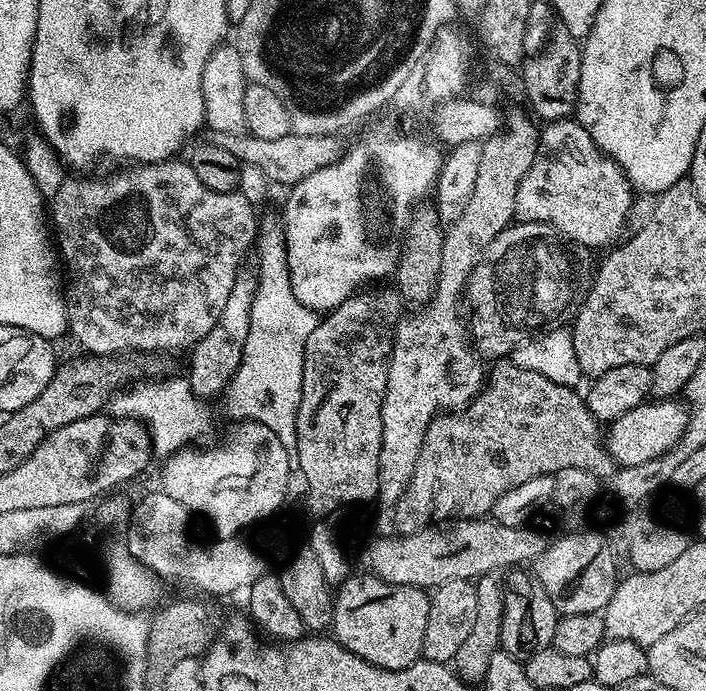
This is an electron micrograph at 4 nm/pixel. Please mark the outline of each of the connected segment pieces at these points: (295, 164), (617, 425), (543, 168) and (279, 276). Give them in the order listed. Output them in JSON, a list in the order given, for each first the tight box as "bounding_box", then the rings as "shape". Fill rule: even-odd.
[{"bounding_box":[215,132,346,186],"shape":[[[292,132],[291,135],[282,138],[260,138],[251,134],[232,135],[230,133],[215,133],[215,143],[221,144],[226,150],[230,150],[230,154],[234,154],[245,165],[252,165],[264,172],[269,181],[277,180],[280,184],[288,184],[287,186],[295,186],[302,178],[306,178],[310,174],[314,174],[314,170],[322,170],[322,166],[330,166],[340,161],[344,155],[346,148],[342,143],[341,137],[336,134],[326,136],[307,136],[301,132]]]},{"bounding_box":[606,398,689,468],"shape":[[[656,398],[611,421],[606,428],[606,443],[613,460],[625,468],[654,462],[675,448],[688,426],[689,409],[676,398]],[[653,403],[653,404],[652,404]],[[684,407],[684,408],[683,408]]]},{"bounding_box":[517,118,634,250],"shape":[[[576,118],[545,123],[540,133],[540,143],[542,151],[518,188],[517,217],[524,222],[553,224],[569,240],[576,240],[593,250],[615,245],[621,239],[620,231],[632,212],[634,195],[633,186],[628,181],[628,175],[620,168],[620,163],[596,145],[594,138],[590,138],[588,131]]]},{"bounding_box":[226,215,318,454],"shape":[[[279,215],[268,216],[265,220],[263,217],[259,221],[257,250],[260,272],[250,310],[250,334],[246,336],[244,358],[227,386],[226,397],[233,414],[240,416],[236,418],[265,424],[278,434],[282,446],[292,454],[297,451],[296,419],[302,398],[306,338],[314,334],[318,316],[301,302],[292,289],[284,226]]]}]

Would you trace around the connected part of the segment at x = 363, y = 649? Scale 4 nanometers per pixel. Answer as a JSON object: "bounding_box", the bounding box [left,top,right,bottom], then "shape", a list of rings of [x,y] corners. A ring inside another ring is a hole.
{"bounding_box":[330,575,429,668],"shape":[[[349,575],[335,593],[334,619],[330,625],[331,631],[336,631],[335,640],[380,668],[410,667],[422,656],[429,593],[409,584],[391,584],[379,576],[359,575]]]}

